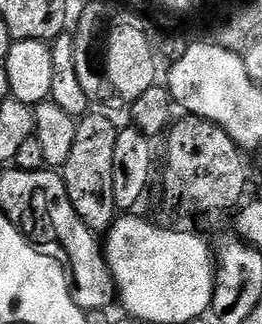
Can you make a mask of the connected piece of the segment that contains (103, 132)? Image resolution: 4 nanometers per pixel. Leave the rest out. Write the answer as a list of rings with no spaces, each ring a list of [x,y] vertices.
[[[94,112],[84,114],[78,119],[78,124],[77,140],[73,140],[69,160],[61,167],[63,183],[69,192],[69,200],[83,223],[93,232],[106,232],[117,217],[113,200],[113,152],[117,149],[120,127],[115,126],[113,119]]]

